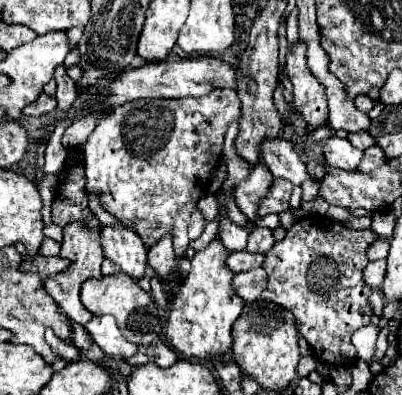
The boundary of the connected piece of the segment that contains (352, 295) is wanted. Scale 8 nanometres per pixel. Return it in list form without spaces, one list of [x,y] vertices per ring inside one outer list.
[[[307,216],[307,218],[299,218],[287,230],[287,236],[281,242],[275,242],[275,246],[265,256],[263,270],[267,272],[269,284],[261,296],[293,312],[301,336],[315,350],[317,354],[315,358],[327,366],[351,366],[353,364],[353,360],[357,358],[357,352],[351,344],[351,334],[367,326],[371,320],[371,306],[367,304],[371,288],[365,286],[363,282],[363,268],[369,262],[367,248],[373,240],[377,240],[377,234],[371,228],[351,230],[345,224],[329,220],[325,216]]]

